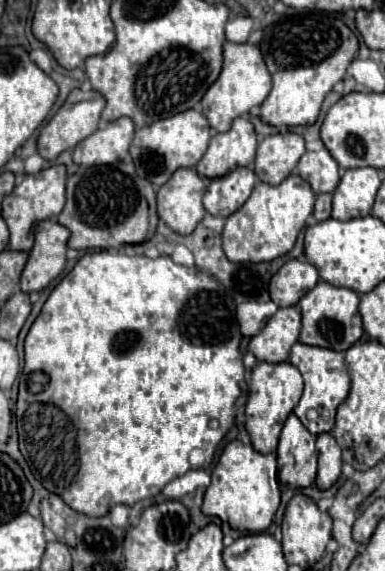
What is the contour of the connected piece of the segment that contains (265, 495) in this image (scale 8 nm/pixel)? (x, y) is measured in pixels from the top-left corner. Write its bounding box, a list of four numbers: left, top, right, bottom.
[202,440,281,532]

